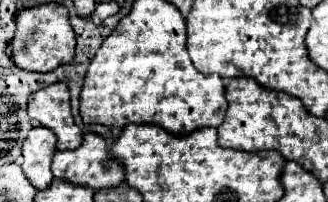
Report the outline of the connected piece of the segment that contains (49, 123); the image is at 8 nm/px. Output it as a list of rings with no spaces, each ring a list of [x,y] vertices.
[[[66,83],[48,85],[28,99],[28,115],[42,127],[48,127],[58,137],[58,151],[78,149],[82,143],[82,131],[76,127],[70,113],[70,91]]]

